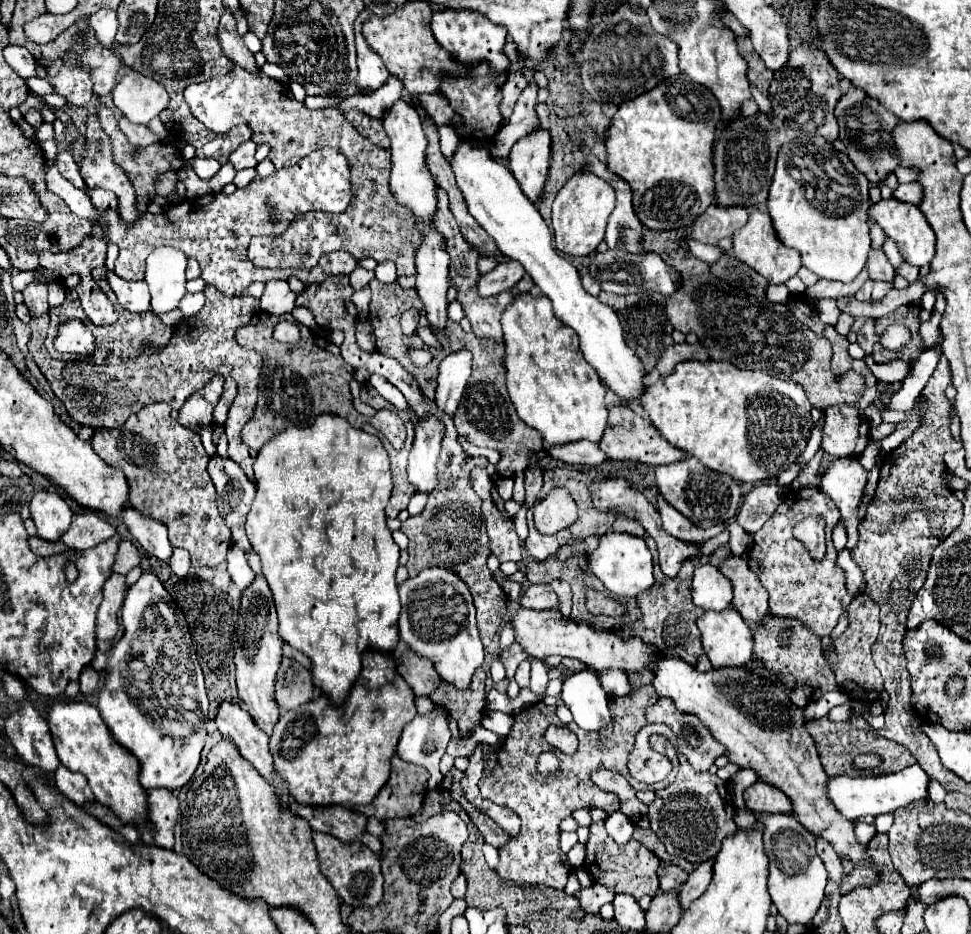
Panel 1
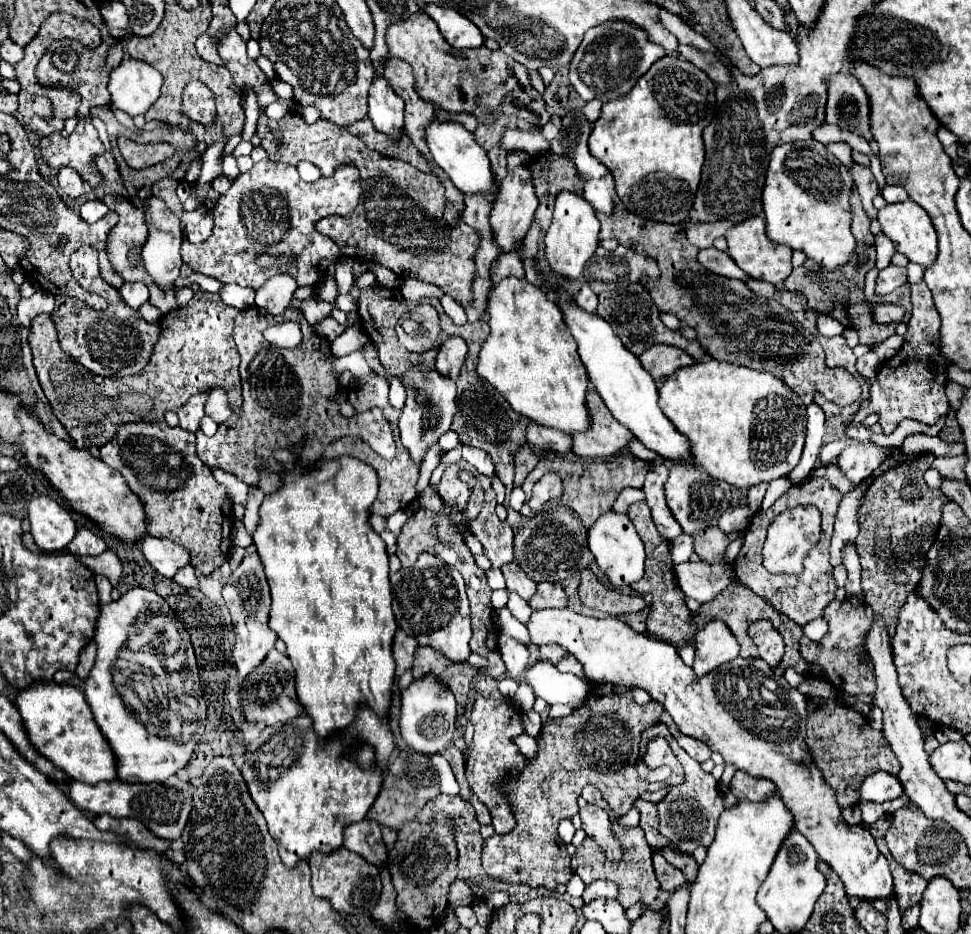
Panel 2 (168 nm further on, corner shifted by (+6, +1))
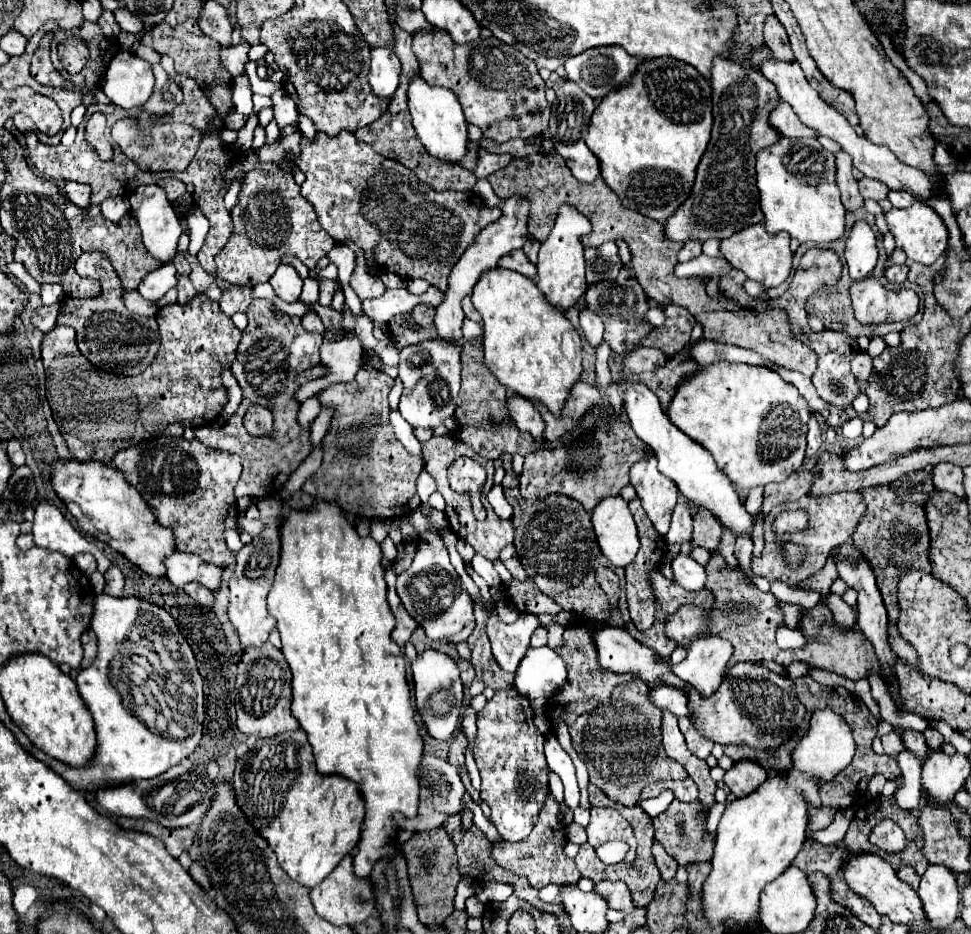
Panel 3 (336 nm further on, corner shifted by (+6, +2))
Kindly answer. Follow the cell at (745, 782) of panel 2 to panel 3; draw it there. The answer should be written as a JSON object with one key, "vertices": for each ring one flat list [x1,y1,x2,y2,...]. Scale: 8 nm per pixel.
{"vertices":[[738,760,734,762,734,766,724,774,724,782,726,786,732,790,732,794,736,794,738,798,748,796,750,792,754,792,764,780,768,778,766,770,754,762,754,760]]}

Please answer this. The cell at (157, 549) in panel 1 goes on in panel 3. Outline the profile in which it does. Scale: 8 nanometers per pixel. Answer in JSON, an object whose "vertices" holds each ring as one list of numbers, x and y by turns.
{"vertices":[[174,552,164,560,168,570,168,580,178,588,184,588,188,582,198,582,208,590,218,590,222,586,222,568,210,562,204,562,200,556]]}

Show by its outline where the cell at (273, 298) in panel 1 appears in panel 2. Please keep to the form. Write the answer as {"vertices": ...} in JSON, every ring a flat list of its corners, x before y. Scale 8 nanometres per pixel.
{"vertices":[[288,275,272,277,256,291,256,307,268,311,270,315,280,315,290,305,296,287,296,281,292,281]]}

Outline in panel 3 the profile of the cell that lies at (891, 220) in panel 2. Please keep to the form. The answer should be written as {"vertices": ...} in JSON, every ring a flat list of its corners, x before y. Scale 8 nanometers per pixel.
{"vertices":[[914,200,914,204,906,210,892,208,890,212,886,212,886,222,888,222,888,230,894,234,896,246,902,248,906,256,914,262,930,266,948,248,948,228,944,226,944,220,924,202]]}

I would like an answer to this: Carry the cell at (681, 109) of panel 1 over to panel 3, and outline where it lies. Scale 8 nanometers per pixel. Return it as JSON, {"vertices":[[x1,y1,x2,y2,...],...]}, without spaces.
{"vertices":[[654,58,640,64,634,76,616,92,604,96,590,118,586,146,598,156,600,176,614,190,626,208,648,218,664,222,688,198,692,190,696,166,710,142,712,102,710,82,696,72,694,66,672,58]]}

